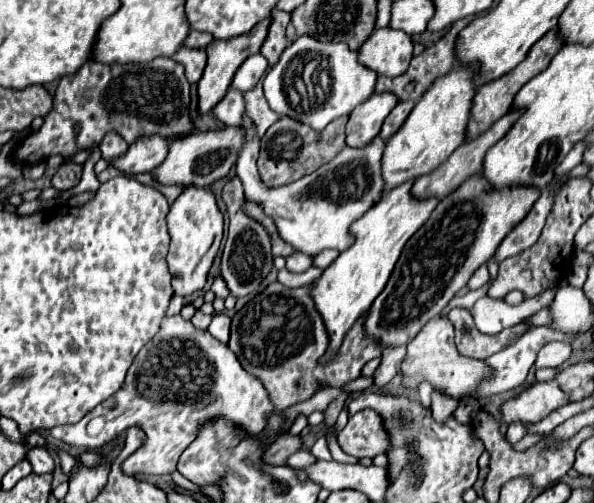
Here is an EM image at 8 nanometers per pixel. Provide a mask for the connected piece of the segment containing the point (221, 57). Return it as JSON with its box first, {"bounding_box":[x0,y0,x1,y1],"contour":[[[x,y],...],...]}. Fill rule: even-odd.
{"bounding_box":[198,17,270,113],"contour":[[[266,17],[264,21],[260,21],[260,25],[256,25],[256,29],[252,29],[250,33],[244,33],[242,37],[232,37],[228,41],[212,41],[212,45],[206,47],[208,53],[208,65],[204,69],[204,75],[198,83],[198,111],[200,113],[208,113],[228,91],[234,73],[238,71],[238,67],[254,53],[260,51],[260,45],[264,43],[264,37],[268,35],[268,25],[270,25],[270,17]]]}

